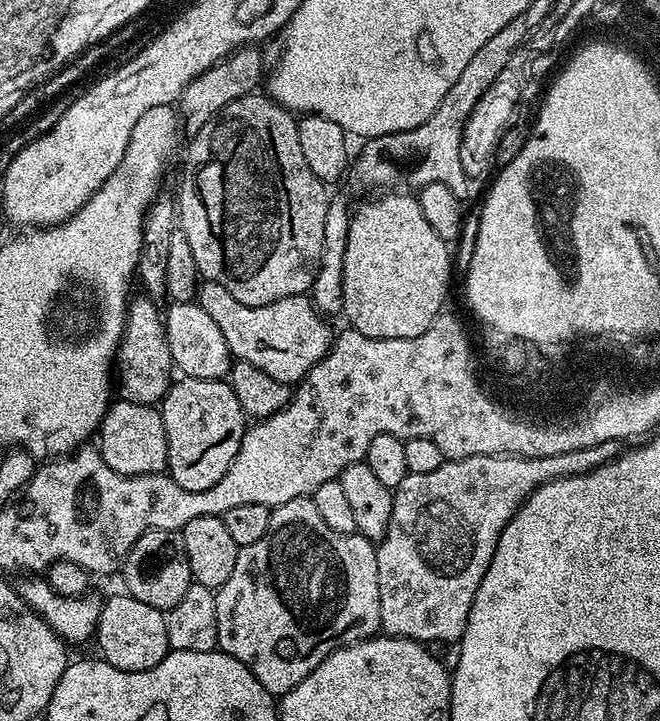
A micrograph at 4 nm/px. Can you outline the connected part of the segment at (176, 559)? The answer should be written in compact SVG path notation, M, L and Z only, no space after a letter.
M157 528L142 534L129 550L128 557L124 559L123 576L123 591L138 598L138 602L146 602L146 606L154 606L161 610L178 606L178 602L182 602L182 594L186 594L188 587L194 583L190 562L186 558L183 535L179 531L171 532Z

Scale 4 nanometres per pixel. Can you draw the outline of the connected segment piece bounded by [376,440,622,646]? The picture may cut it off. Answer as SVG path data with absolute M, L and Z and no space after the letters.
M607 440L586 450L554 454L550 458L475 456L445 460L438 470L430 470L430 474L408 473L392 493L390 526L376 544L381 629L389 636L419 640L425 646L445 646L462 639L474 594L478 594L478 586L490 566L490 558L494 558L498 538L504 527L512 521L513 514L519 512L524 499L557 476L576 476L580 472L589 472L599 464L607 464L621 452L621 441Z

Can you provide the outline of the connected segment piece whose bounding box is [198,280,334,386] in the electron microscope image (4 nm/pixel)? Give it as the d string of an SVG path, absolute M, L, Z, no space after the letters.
M204 280L198 288L198 302L210 318L222 330L222 338L226 338L226 346L236 360L250 362L250 366L258 366L270 378L278 378L278 382L295 386L306 373L313 368L321 358L328 353L334 339L334 331L327 324L325 317L316 311L315 304L307 295L282 298L278 302L270 302L266 306L246 306L226 290L226 286L218 286L218 282Z

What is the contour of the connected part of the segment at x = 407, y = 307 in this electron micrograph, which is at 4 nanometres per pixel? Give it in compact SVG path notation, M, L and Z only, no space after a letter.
M388 190L361 200L364 201L357 208L355 205L351 209L352 221L342 246L346 250L346 258L342 262L342 316L352 323L349 324L351 331L366 334L366 338L418 338L418 334L426 334L434 318L445 307L448 279L452 276L449 245L434 234L415 195Z

